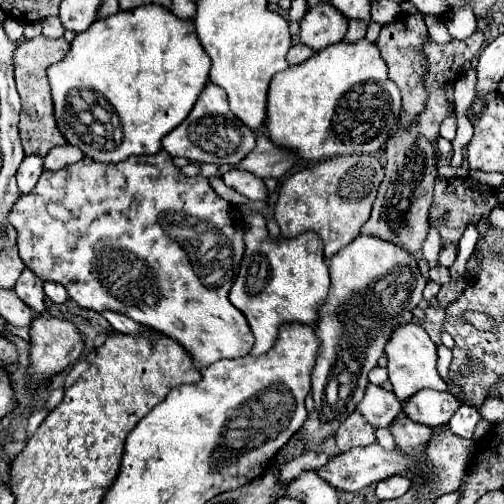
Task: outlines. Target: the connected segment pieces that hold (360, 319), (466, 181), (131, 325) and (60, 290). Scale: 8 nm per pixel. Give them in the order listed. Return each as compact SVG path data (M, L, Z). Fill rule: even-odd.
M359 234L347 248L341 248L329 260L329 272L331 272L331 290L327 294L327 300L319 308L319 320L315 326L315 332L321 340L321 352L311 372L315 412L305 420L301 430L305 446L309 444L317 446L323 440L331 438L337 432L339 424L343 424L343 420L347 420L347 416L355 410L355 406L361 402L365 394L369 370L375 368L377 360L385 354L385 346L391 332L413 320L413 308L421 302L421 294L427 284L427 280L421 276L417 268L415 256L411 256L405 248L399 248L397 244L387 244L387 240L379 240L377 236L373 238L365 234ZM367 292L375 292L377 296L367 298Z
M435 178L435 192L433 192L433 204L431 204L431 212L429 212L429 224L433 228L439 228L439 236L441 236L441 244L457 244L465 232L465 228L473 222L483 220L493 208L501 206L497 192L487 186L481 184L475 178Z
M101 312L101 316L117 330L117 332L121 332L121 334L139 334L139 324L137 322L133 322L131 318L127 318L127 316L123 316L123 314L119 314L119 312Z
M45 282L45 294L47 294L47 298L51 298L57 304L67 302L67 298L69 298L67 290L61 284L55 284L55 282Z

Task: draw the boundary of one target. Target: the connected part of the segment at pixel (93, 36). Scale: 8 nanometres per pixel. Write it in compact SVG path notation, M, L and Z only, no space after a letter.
M143 4L131 12L117 12L97 20L71 42L67 56L47 70L55 104L55 120L71 144L67 122L67 96L73 88L91 88L109 96L109 104L121 118L123 142L115 150L79 146L85 156L99 162L121 162L129 156L157 154L161 138L179 126L209 80L211 60L203 52L193 20L181 20L159 4Z

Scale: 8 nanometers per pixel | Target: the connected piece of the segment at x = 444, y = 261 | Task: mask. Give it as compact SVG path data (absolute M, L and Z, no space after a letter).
M443 246L441 254L439 254L439 266L451 268L453 262L455 262L455 258L457 258L457 248L455 246Z

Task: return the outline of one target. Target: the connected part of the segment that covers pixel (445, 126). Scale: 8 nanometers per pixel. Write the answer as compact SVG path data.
M455 116L445 118L443 124L441 124L441 136L445 140L453 140L455 138L455 132L457 132L457 118Z

